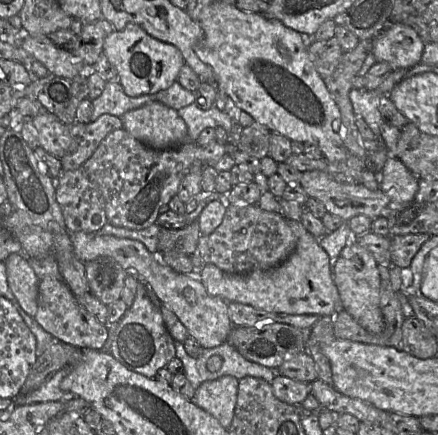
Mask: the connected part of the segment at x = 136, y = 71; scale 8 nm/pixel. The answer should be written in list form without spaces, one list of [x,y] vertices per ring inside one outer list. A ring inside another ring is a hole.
[[[128,24],[122,31],[110,33],[104,40],[103,54],[116,69],[118,82],[129,97],[168,89],[177,80],[185,64],[181,52],[175,46],[153,38],[135,24]]]

